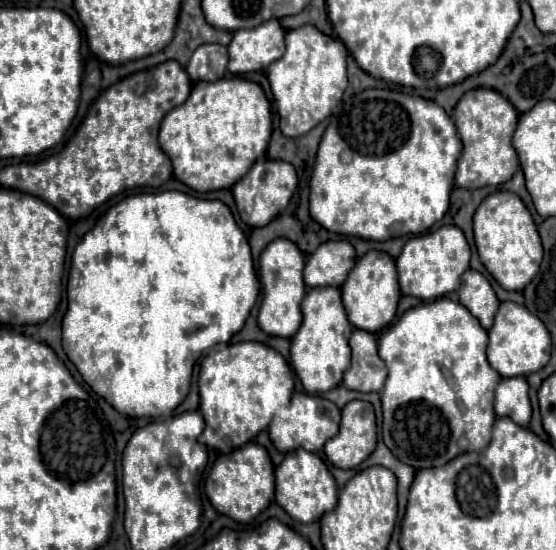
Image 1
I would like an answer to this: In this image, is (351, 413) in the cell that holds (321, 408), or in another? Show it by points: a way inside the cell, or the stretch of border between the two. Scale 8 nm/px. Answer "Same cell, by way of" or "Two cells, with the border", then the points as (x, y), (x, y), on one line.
Two cells, with the border (323, 451), (323, 447), (326, 445), (326, 442), (330, 440), (330, 438), (336, 436), (337, 431), (339, 430), (341, 420), (341, 409)

